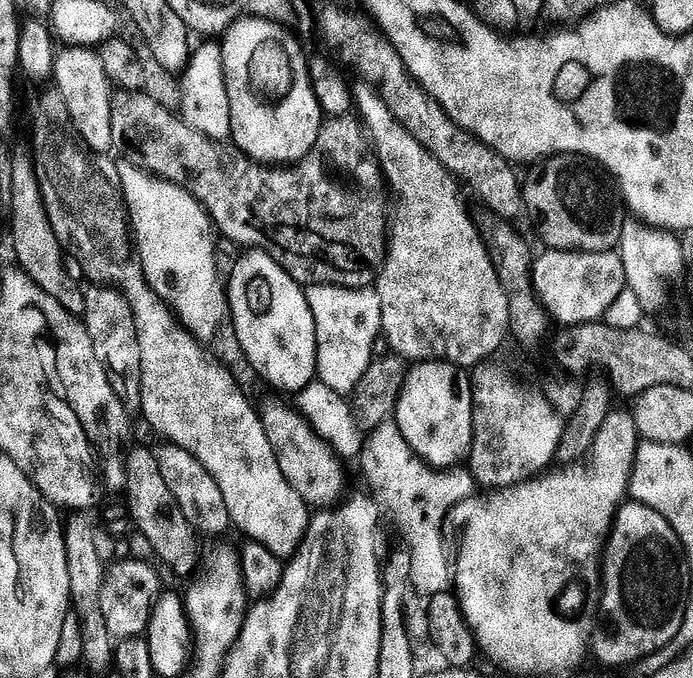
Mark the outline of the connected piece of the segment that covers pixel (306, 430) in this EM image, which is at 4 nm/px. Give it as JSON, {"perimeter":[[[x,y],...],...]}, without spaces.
{"perimeter":[[[268,390],[264,392],[256,398],[258,417],[288,485],[310,508],[319,510],[337,505],[346,488],[343,461],[298,409],[290,408],[279,395]]]}

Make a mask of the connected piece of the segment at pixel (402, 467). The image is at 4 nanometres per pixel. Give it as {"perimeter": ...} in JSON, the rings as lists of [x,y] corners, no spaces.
{"perimeter":[[[395,419],[387,420],[382,426],[369,433],[360,455],[361,462],[364,478],[370,488],[369,493],[383,512],[383,521],[386,520],[400,534],[412,556],[409,585],[412,588],[414,586],[415,590],[424,594],[423,597],[426,598],[444,592],[446,584],[434,578],[435,570],[440,570],[444,566],[443,560],[436,555],[442,550],[442,528],[446,526],[448,512],[455,507],[456,499],[459,497],[459,495],[457,496],[458,490],[463,486],[465,480],[467,482],[467,475],[460,474],[458,470],[435,470],[425,464],[402,437],[402,432],[398,429]]]}

